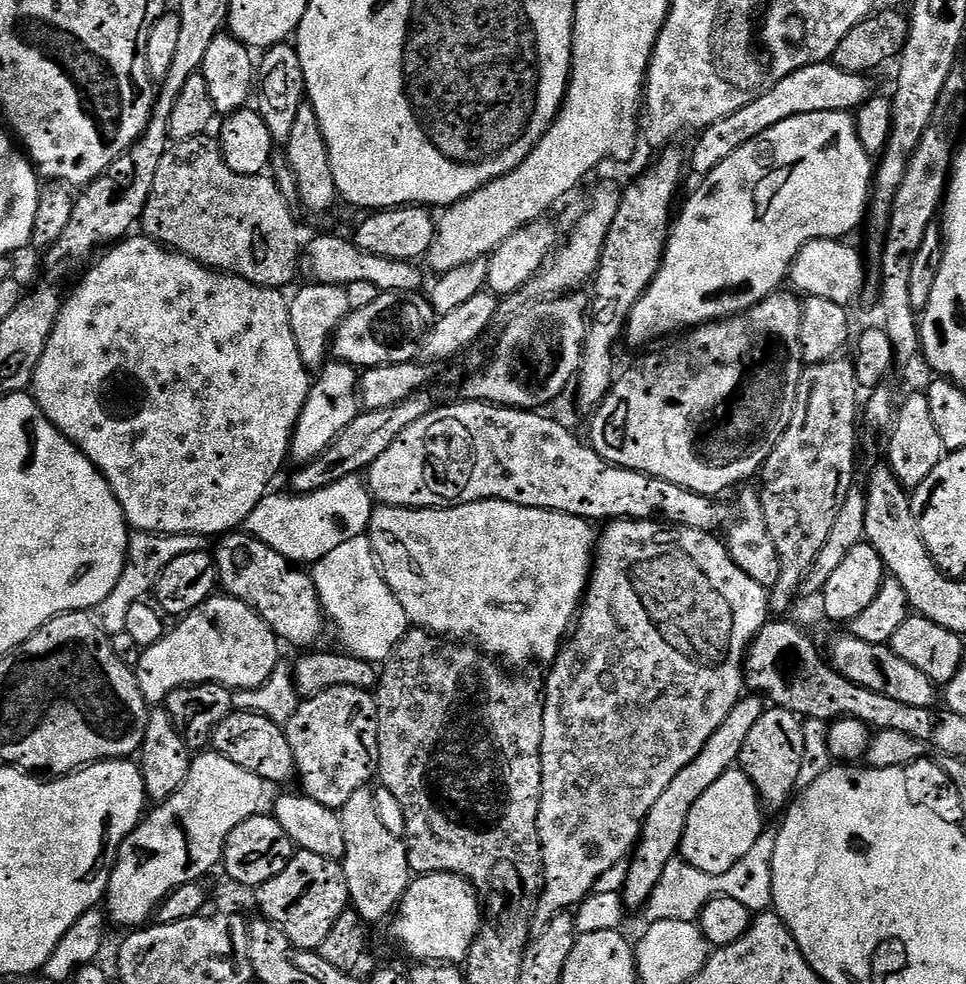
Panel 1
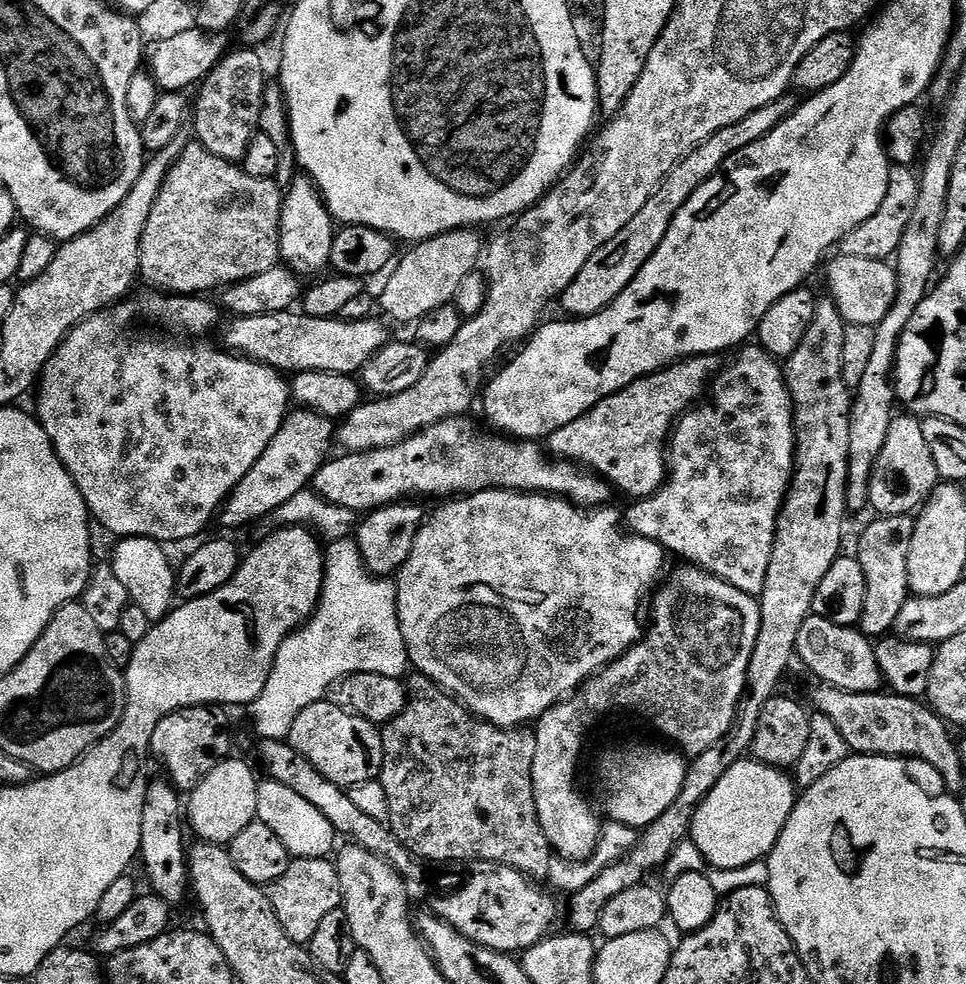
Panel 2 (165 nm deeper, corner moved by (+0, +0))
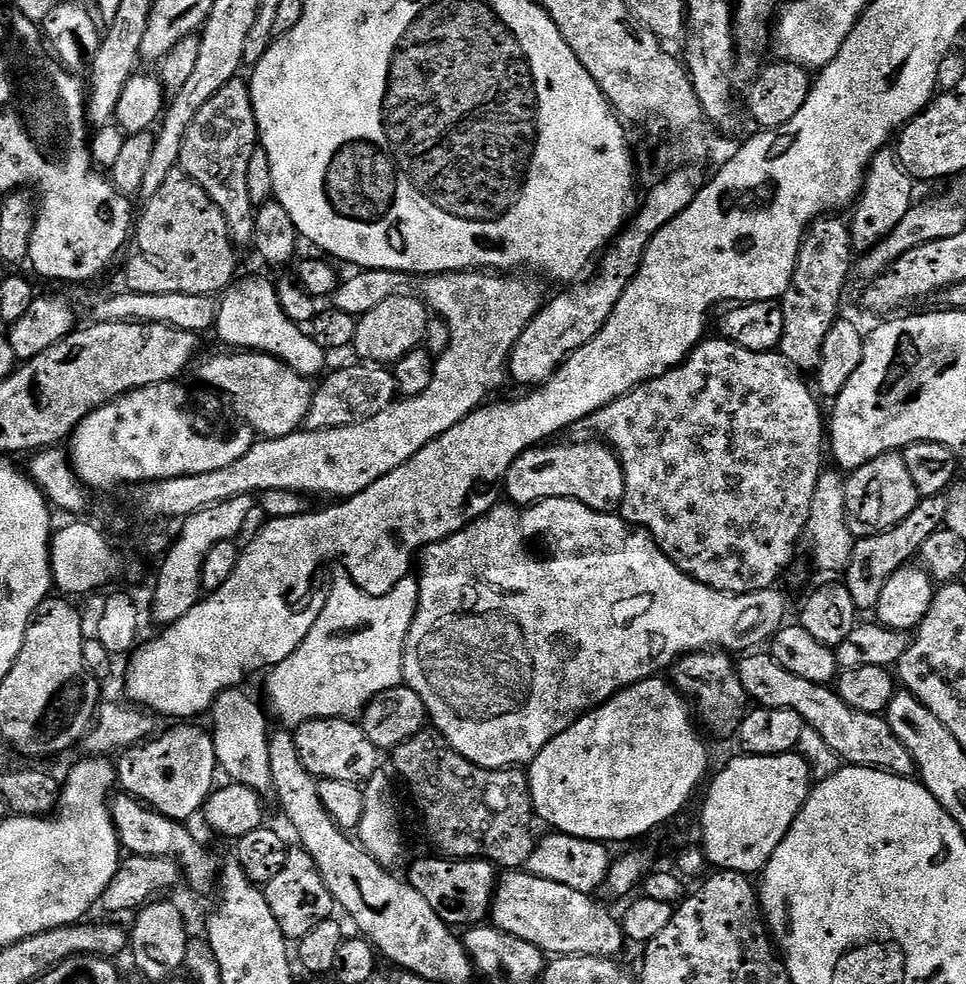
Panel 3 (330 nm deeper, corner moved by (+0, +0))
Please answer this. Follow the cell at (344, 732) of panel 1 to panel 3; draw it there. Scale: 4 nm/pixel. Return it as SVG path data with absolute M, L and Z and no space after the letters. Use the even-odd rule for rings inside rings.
M352 718L338 720L306 720L294 732L298 758L310 774L320 780L337 780L363 785L377 775L381 749L366 738L363 728Z

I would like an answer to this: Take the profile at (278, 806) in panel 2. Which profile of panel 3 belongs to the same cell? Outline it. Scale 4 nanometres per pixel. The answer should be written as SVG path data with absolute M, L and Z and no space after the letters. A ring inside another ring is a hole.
M256 703L252 708L211 708L210 718L216 763L223 775L225 772L231 783L253 788L261 794L267 793L272 786L268 749L270 727L268 728L268 720L264 717L263 707Z

